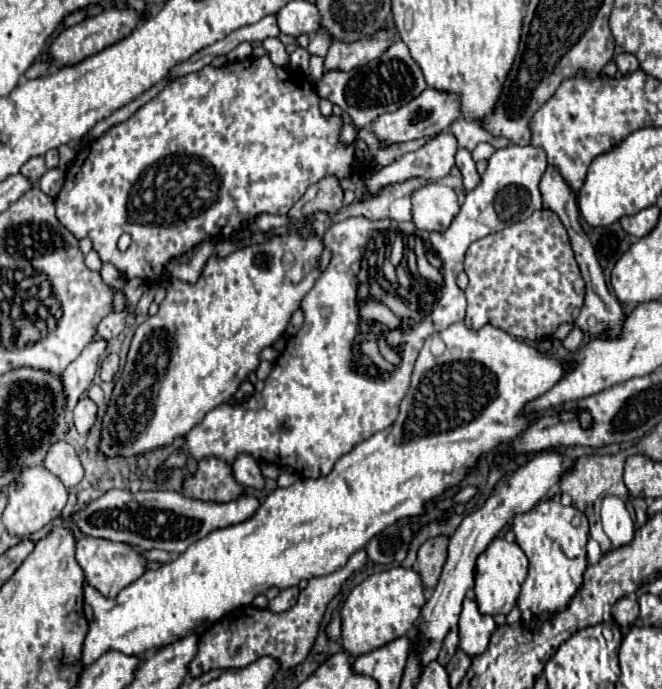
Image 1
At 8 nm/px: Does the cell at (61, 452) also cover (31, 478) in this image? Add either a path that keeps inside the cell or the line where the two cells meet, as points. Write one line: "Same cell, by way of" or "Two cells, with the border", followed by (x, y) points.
Two cells, with the border (43, 466), (52, 475), (58, 477), (63, 486), (67, 487), (67, 490), (71, 491)

